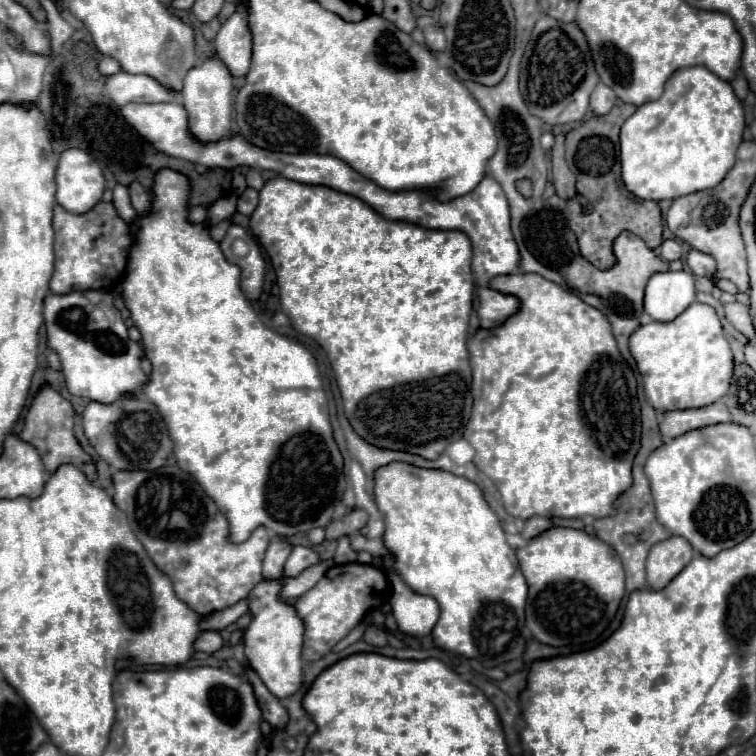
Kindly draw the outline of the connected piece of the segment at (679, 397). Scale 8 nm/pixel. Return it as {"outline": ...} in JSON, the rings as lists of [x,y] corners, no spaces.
{"outline":[[[695,302],[671,322],[649,322],[629,336],[629,352],[643,376],[647,402],[657,412],[709,406],[727,394],[733,354],[715,310]]]}

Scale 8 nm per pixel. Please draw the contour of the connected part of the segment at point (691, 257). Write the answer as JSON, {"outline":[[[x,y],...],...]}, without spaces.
{"outline":[[[691,248],[687,254],[687,264],[695,276],[707,276],[707,278],[715,276],[715,260],[709,254]]]}

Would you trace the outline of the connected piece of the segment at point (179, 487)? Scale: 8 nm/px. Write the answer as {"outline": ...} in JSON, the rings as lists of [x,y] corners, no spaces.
{"outline":[[[163,466],[155,472],[117,472],[113,484],[113,502],[127,514],[129,526],[149,558],[171,578],[177,598],[197,614],[207,616],[235,606],[263,580],[261,564],[269,544],[269,530],[259,526],[247,542],[231,542],[227,518],[217,512],[215,502],[203,494],[199,482],[179,470],[179,466]]]}

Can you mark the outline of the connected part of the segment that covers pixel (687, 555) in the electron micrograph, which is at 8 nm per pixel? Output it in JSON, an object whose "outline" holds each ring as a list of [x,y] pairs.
{"outline":[[[671,536],[651,546],[647,558],[647,584],[655,590],[667,586],[693,558],[693,546],[679,536]]]}

